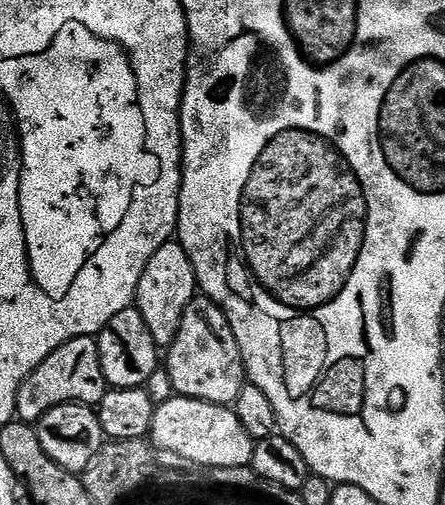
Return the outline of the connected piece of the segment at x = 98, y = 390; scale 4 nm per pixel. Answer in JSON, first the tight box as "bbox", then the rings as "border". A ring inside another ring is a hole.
{"bbox":[16,336,110,425],"border":[[[93,336],[78,337],[74,341],[66,341],[26,381],[20,386],[16,402],[16,419],[21,423],[35,425],[50,409],[62,406],[63,403],[81,403],[99,405],[102,397],[110,390],[102,373],[100,360],[100,344]]]}

